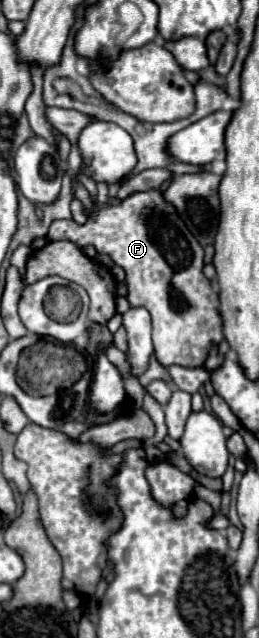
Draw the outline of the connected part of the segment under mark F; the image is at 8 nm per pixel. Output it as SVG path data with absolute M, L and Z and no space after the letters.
M158 188L132 194L118 206L96 208L94 218L86 224L76 224L74 220L56 220L50 226L48 240L68 240L76 246L92 244L98 254L108 254L116 266L126 272L126 286L128 286L128 302L130 306L146 308L152 316L154 326L154 356L162 366L178 364L184 368L198 368L206 362L210 350L222 342L222 320L218 314L218 294L212 290L210 282L202 274L204 266L204 250L198 240L190 234L174 206L166 202L164 192Z

